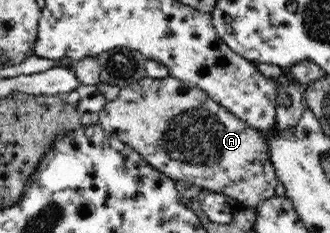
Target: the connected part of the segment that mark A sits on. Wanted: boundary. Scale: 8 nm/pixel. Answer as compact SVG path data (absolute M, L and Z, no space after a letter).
M172 76L141 78L122 87L117 98L105 104L99 112L98 122L104 131L132 147L150 166L174 181L188 181L202 189L225 194L250 209L276 196L274 188L278 186L278 179L274 165L270 163L270 149L264 133L238 119L192 84Z

